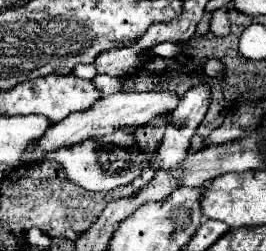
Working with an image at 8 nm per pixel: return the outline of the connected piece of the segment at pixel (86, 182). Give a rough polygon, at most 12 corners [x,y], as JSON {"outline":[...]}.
{"outline":[[122,129],[44,153],[86,191],[128,185],[144,169]]}

